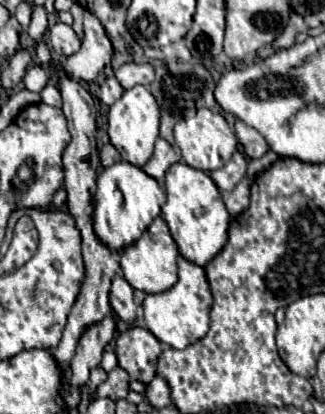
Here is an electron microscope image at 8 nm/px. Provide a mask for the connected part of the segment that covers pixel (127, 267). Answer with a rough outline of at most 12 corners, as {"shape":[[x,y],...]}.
{"shape":[[159,216],[121,250],[125,280],[147,294],[177,282],[177,244]]}

